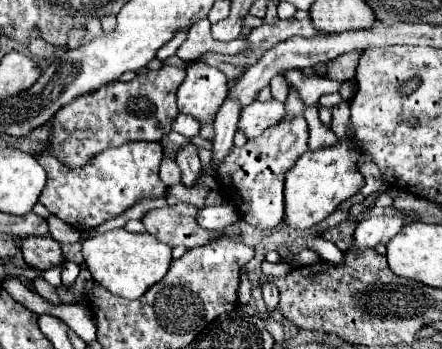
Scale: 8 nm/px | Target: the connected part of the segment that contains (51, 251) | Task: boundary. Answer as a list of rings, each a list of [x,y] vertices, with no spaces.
[[[26,236],[22,238],[22,254],[26,264],[38,270],[48,270],[62,262],[62,248],[50,236]]]

